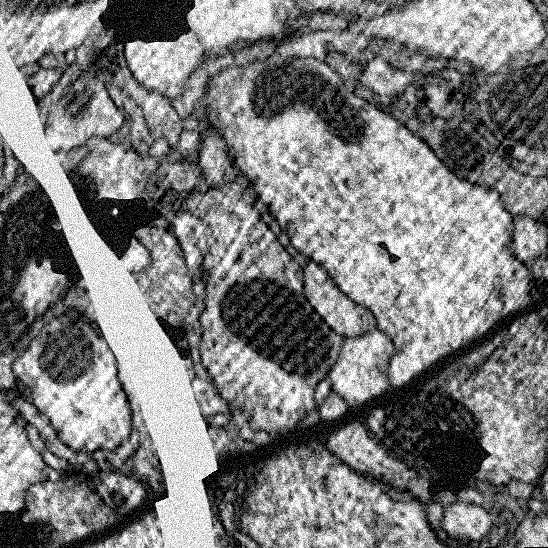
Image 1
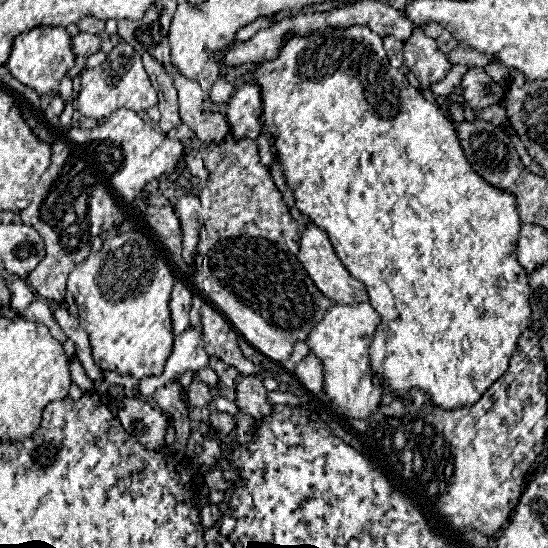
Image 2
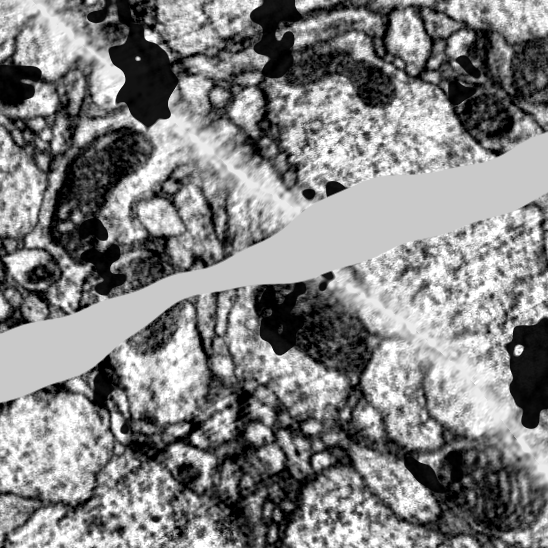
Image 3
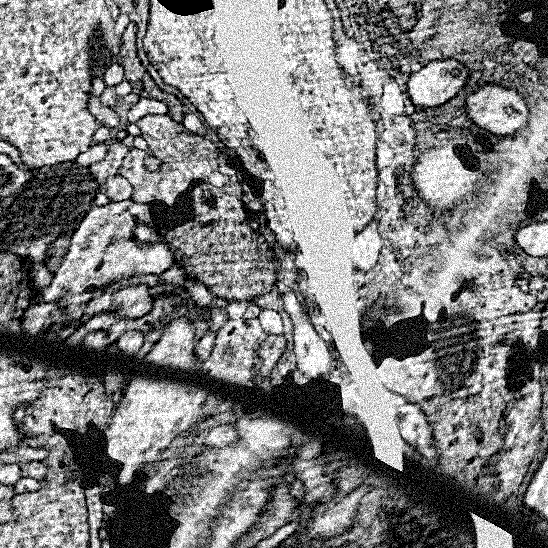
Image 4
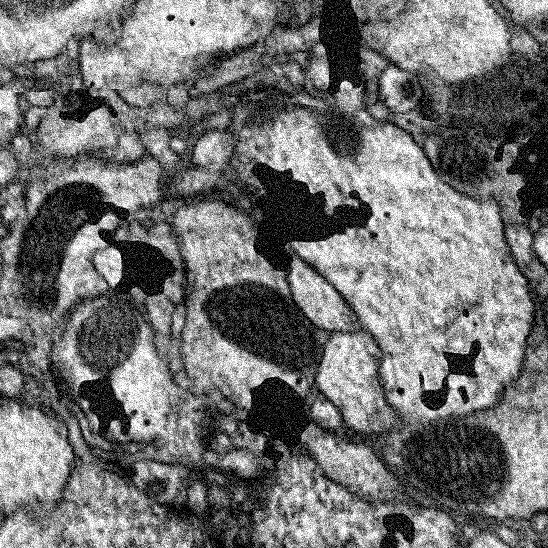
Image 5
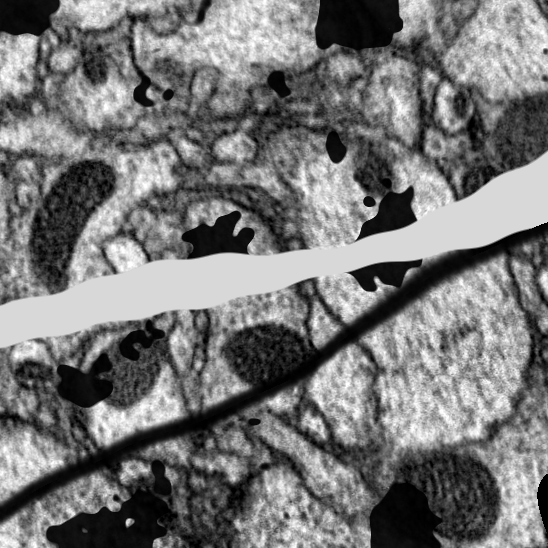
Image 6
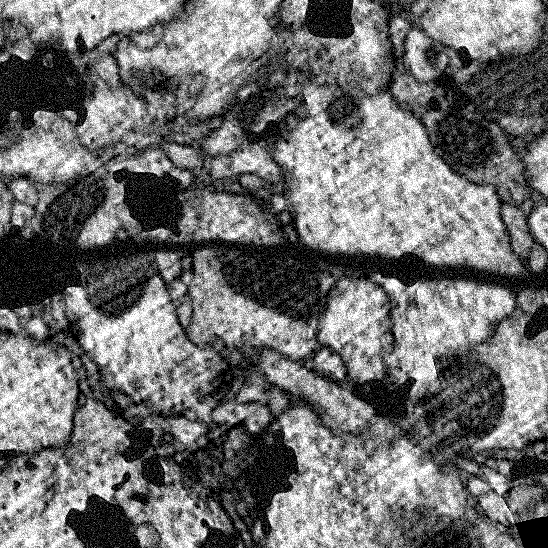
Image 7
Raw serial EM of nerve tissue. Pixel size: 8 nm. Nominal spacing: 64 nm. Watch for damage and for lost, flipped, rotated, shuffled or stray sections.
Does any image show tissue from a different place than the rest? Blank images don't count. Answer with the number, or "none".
4

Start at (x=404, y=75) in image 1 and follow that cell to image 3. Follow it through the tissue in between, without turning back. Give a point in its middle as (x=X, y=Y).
(x=405, y=37)

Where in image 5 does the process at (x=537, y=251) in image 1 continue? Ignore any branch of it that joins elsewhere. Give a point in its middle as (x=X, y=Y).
(x=518, y=236)

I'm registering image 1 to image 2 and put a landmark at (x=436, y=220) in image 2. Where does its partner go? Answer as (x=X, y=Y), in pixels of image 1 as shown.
(x=428, y=232)

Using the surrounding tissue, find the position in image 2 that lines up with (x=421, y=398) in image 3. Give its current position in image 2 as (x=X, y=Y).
(x=364, y=360)

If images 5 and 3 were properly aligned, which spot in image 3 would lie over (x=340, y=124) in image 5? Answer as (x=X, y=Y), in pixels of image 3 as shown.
(x=378, y=83)

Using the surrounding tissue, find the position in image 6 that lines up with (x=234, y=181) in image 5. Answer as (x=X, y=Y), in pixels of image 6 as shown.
(x=253, y=187)

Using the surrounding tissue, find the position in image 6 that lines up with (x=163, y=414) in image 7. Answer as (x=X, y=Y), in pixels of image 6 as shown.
(x=143, y=458)

